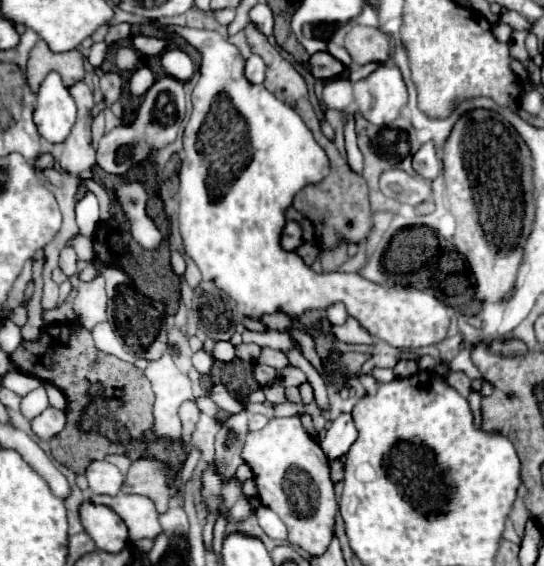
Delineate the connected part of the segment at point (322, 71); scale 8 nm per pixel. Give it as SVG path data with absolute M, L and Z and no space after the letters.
M316 53L310 59L310 63L312 63L312 75L316 79L334 79L346 71L346 67L330 53Z

